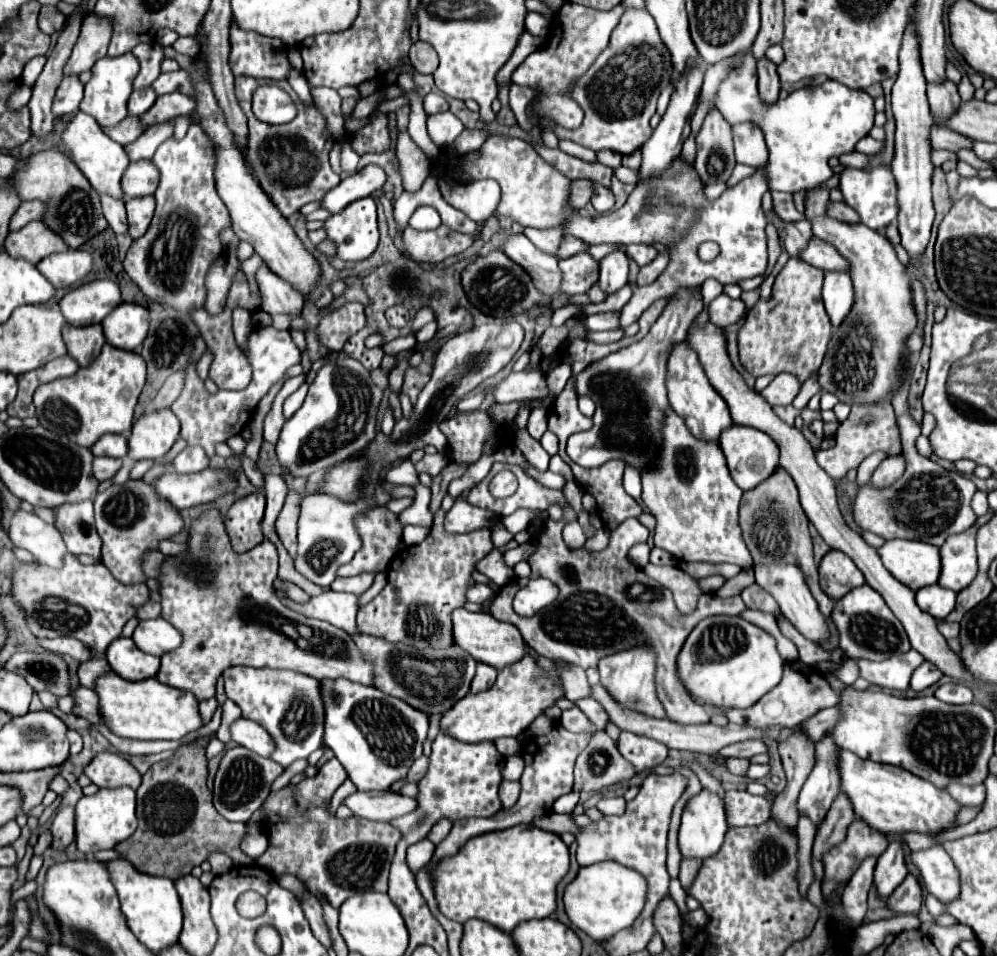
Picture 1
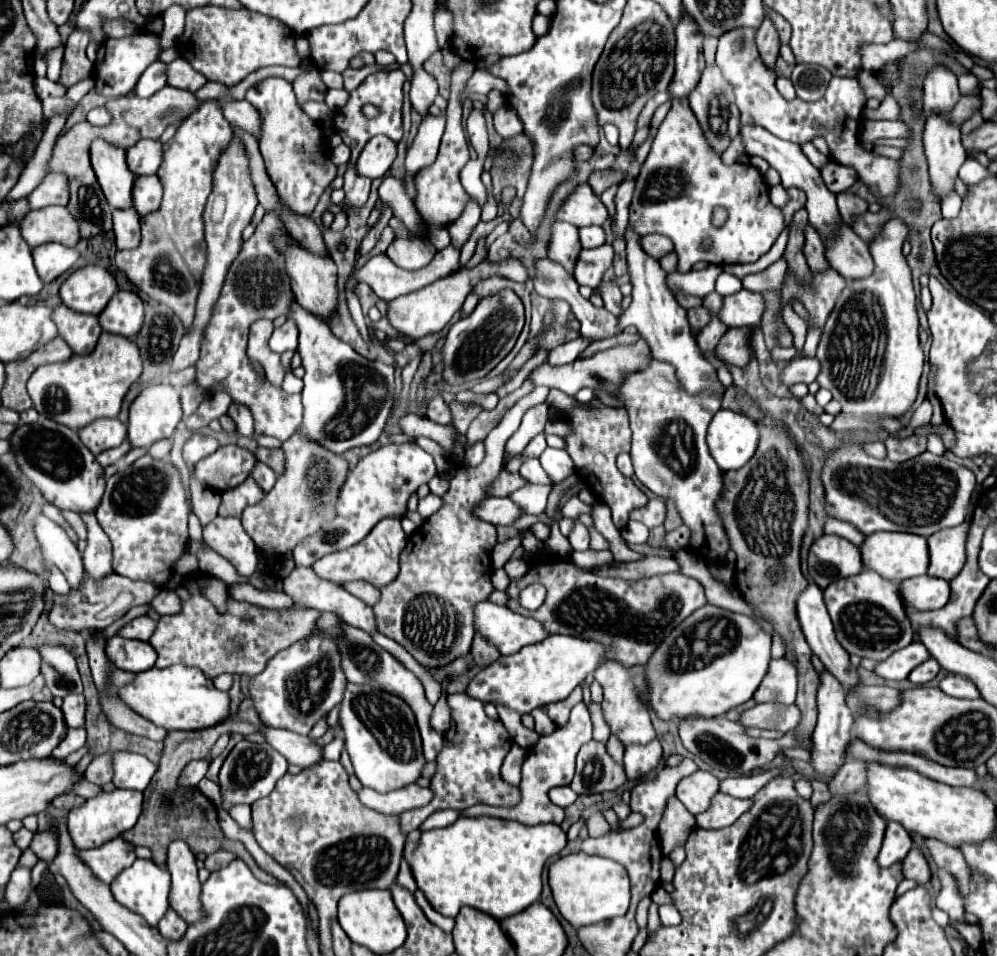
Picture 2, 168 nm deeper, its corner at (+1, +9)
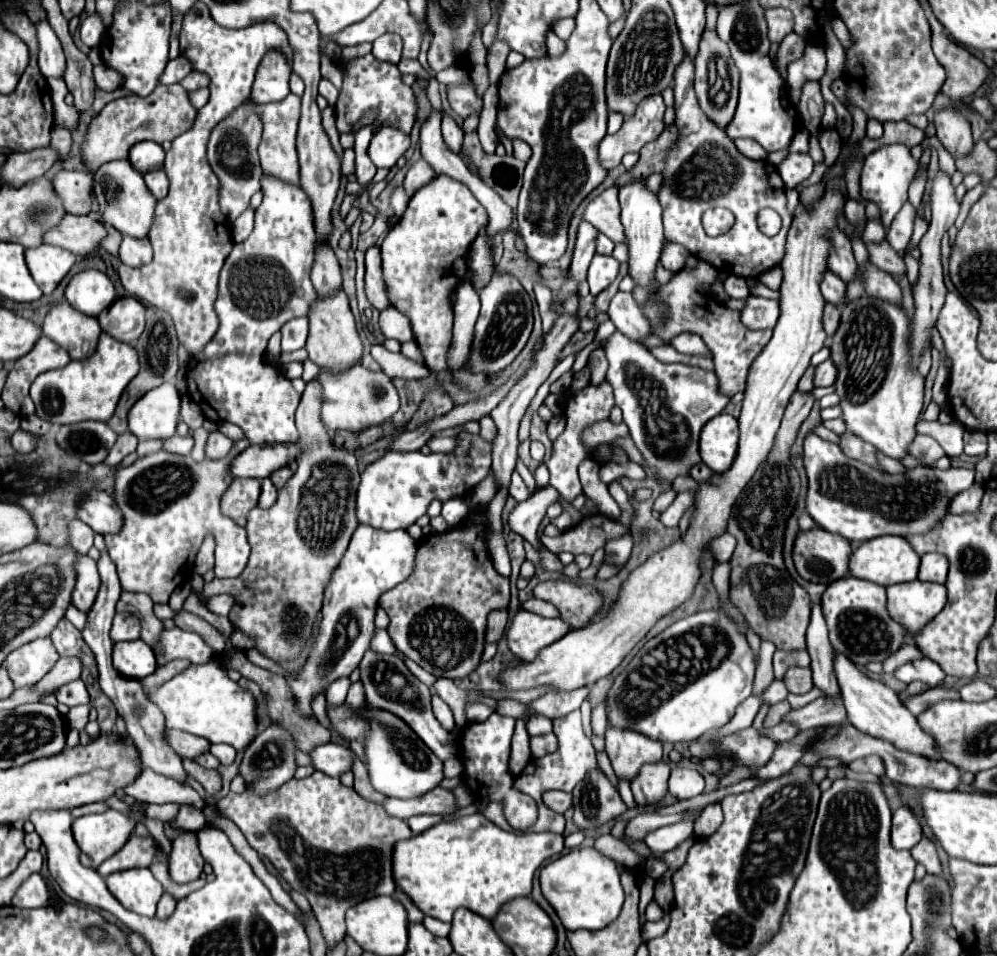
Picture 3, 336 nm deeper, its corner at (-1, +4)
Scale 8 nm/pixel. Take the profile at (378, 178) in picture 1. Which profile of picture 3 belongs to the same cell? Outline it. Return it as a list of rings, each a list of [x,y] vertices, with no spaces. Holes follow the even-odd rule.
[[[383,127],[371,139],[369,157],[377,169],[391,169],[409,149],[409,135],[403,131],[395,131],[391,127]]]

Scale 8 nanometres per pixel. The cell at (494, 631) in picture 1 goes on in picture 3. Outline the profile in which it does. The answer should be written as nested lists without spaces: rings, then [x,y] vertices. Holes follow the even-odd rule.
[[[517,611],[507,627],[507,645],[509,651],[521,659],[529,661],[537,657],[541,647],[561,639],[569,629],[561,619],[545,619],[529,611]]]

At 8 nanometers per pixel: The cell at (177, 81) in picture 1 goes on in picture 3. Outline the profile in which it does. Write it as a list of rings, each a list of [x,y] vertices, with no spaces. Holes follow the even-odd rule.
[[[191,71],[185,79],[181,79],[181,85],[187,89],[187,91],[195,91],[195,89],[201,89],[201,87],[207,87],[209,85],[209,77],[205,73],[199,73],[199,71]]]

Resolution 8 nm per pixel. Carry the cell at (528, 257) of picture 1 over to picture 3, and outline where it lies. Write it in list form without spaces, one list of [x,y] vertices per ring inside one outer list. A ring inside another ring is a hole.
[[[615,331],[605,343],[605,355],[609,361],[607,381],[615,393],[615,405],[623,411],[623,421],[629,427],[629,433],[641,451],[645,463],[655,469],[657,483],[673,483],[677,477],[689,475],[691,467],[701,463],[699,455],[699,435],[707,421],[723,413],[725,405],[731,397],[723,395],[719,389],[719,379],[713,371],[705,371],[701,367],[691,367],[683,363],[661,363],[655,359],[641,343],[631,341],[621,331]]]

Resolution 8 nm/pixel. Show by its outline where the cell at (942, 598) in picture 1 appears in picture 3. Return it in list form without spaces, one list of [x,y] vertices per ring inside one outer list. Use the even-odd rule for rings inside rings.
[[[909,581],[887,587],[889,613],[907,627],[909,637],[933,619],[947,603],[947,589],[939,583]]]

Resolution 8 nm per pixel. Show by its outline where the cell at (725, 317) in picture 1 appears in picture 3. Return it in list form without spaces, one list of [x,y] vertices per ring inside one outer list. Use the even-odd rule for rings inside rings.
[[[749,295],[741,311],[741,321],[749,329],[773,329],[779,317],[779,301]]]

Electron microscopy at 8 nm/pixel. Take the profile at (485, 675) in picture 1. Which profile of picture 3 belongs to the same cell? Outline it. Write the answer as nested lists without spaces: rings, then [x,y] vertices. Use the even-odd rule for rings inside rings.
[[[507,609],[501,611],[491,611],[489,613],[489,621],[487,621],[487,631],[485,631],[485,643],[499,643],[503,633],[505,633],[505,625],[507,625]]]

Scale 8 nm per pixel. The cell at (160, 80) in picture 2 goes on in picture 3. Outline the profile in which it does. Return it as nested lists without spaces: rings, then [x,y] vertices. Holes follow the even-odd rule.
[[[177,57],[177,59],[173,59],[173,61],[167,63],[165,71],[161,73],[159,83],[161,83],[161,85],[173,85],[173,83],[179,83],[189,71],[191,71],[191,65],[189,65],[183,57]]]

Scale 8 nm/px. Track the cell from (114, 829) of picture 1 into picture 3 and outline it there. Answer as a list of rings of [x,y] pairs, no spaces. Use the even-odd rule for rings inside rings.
[[[115,809],[101,815],[85,815],[73,821],[73,835],[81,847],[81,861],[97,869],[109,855],[117,853],[131,837],[135,819]]]

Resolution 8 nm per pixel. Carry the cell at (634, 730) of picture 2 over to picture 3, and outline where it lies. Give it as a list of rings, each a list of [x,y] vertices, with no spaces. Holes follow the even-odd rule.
[[[607,727],[605,731],[605,751],[611,759],[611,765],[617,777],[633,779],[637,769],[645,763],[661,761],[661,743],[649,739],[647,735],[633,729]]]

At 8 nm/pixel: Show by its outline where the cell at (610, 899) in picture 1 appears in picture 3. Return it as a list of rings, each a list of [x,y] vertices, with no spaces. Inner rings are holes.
[[[593,847],[575,849],[551,861],[541,869],[539,883],[545,899],[553,905],[567,931],[597,931],[611,925],[619,917],[625,901],[625,891],[621,887],[615,861]]]

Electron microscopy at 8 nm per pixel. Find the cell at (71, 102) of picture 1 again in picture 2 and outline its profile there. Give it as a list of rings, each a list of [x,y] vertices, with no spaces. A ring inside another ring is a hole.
[[[75,28],[73,34],[69,36],[65,44],[65,64],[59,80],[61,84],[71,86],[89,76],[89,68],[93,68],[93,62],[89,62],[85,56],[85,48],[89,40],[91,36],[87,34],[87,30],[79,30],[79,28]]]

